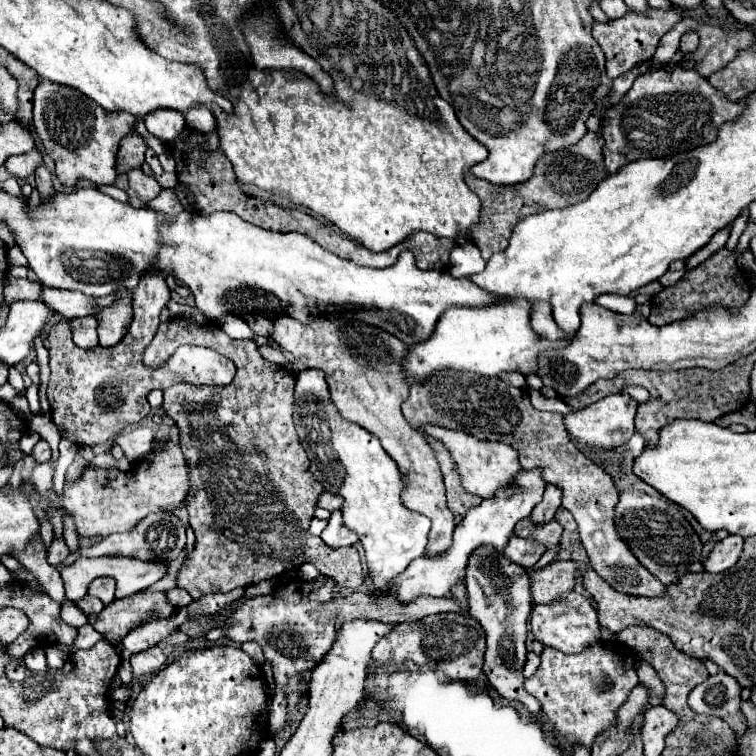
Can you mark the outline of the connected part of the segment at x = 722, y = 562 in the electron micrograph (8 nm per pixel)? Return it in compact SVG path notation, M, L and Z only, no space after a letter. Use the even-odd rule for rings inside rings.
M727 536L725 540L719 540L709 554L709 558L703 562L703 570L709 574L719 574L731 568L743 550L743 536Z

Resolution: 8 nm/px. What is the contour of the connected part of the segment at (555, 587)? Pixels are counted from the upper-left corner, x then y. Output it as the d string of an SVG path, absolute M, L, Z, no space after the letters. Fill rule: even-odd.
M555 560L553 564L529 570L531 598L535 604L549 604L555 596L571 592L575 586L575 562Z

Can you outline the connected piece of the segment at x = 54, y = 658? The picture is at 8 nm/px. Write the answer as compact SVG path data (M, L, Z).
M57 646L47 648L47 650L45 650L45 654L47 654L47 666L49 666L49 668L53 668L53 670L61 668L61 666L65 664L65 660L67 660L67 654L65 654L63 650L59 650Z

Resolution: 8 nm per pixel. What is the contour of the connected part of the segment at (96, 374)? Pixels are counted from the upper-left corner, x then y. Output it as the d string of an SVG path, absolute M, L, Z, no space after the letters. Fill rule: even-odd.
M145 272L137 288L133 288L133 324L125 338L113 348L97 346L83 350L73 344L67 320L51 326L47 334L47 340L51 342L51 380L47 396L51 404L51 418L61 436L69 438L77 446L101 446L113 440L127 424L137 424L151 412L147 394L153 388L167 388L177 382L225 386L233 380L235 364L203 346L179 348L159 370L143 366L143 352L157 332L159 314L167 306L169 298L171 292L165 284L165 276L161 276L161 272Z

